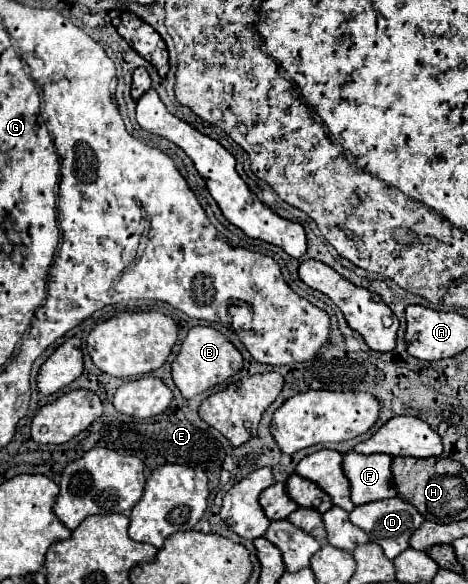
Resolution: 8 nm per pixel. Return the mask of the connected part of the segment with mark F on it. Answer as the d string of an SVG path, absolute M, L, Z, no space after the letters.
M343 454L343 474L349 480L351 500L355 506L397 496L391 476L391 460L393 458L387 454Z

